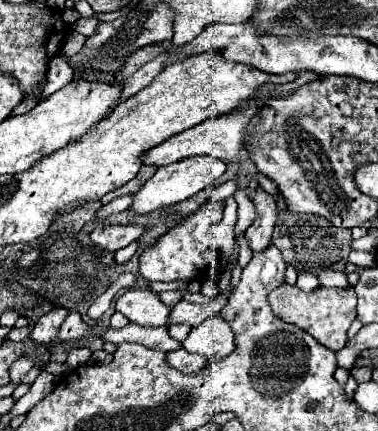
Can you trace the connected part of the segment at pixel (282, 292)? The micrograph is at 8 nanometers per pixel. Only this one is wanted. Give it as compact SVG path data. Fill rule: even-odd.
M281 284L269 294L269 304L275 316L279 316L283 322L295 324L301 330L309 332L315 340L319 340L323 346L327 346L333 352L339 352L347 344L347 330L351 322L355 320L355 306L357 296L353 286L347 288L325 288L319 286L313 292L305 292L297 286Z

